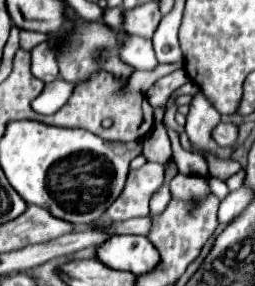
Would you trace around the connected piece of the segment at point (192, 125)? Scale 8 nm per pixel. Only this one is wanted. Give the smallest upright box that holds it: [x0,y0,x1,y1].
[185,93,233,159]

